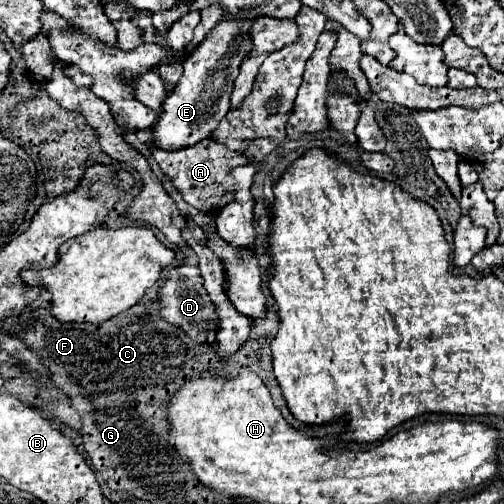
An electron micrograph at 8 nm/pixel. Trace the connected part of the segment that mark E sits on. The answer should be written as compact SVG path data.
M224 16L208 34L208 40L204 40L204 44L200 44L200 48L196 48L196 52L184 60L184 74L174 92L170 92L170 96L164 100L162 114L154 124L152 144L156 148L182 150L198 144L200 140L212 138L212 132L228 114L228 96L232 94L232 84L238 76L244 56L248 56L248 44L252 42L248 40L248 24L252 24L252 20L252 16L248 20Z

